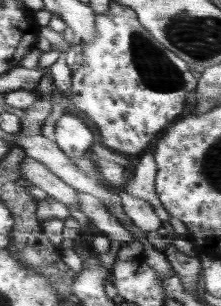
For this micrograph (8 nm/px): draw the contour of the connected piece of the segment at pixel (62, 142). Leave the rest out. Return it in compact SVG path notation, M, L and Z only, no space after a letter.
M76 111L64 113L56 122L55 143L70 160L82 157L94 142L94 130L89 125Z

